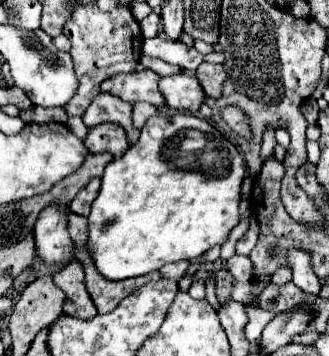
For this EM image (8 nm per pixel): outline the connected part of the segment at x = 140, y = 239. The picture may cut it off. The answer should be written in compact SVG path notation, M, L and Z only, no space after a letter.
M182 113L148 119L140 131L140 139L130 145L122 157L116 157L106 165L100 193L88 215L86 249L98 267L98 273L108 281L140 277L158 271L166 263L200 257L210 247L224 243L230 229L240 221L238 203L244 173L246 167L238 147L206 119Z

